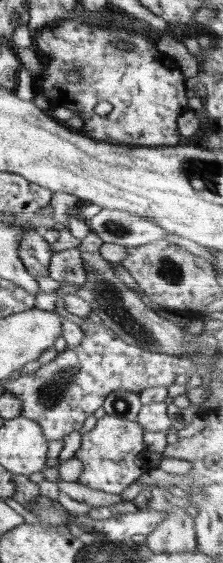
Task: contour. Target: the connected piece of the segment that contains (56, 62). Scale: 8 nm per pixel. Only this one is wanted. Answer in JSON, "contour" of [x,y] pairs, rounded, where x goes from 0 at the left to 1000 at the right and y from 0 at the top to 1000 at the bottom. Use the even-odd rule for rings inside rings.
{"contour":[[[336,32],[336,34],[287,34],[287,36],[269,36],[269,37],[260,37],[260,39],[251,39],[251,41],[242,41],[242,43],[215,43],[215,44],[211,44],[211,46],[206,46],[206,48],[197,48],[197,50],[184,50],[184,52],[179,52],[179,53],[175,53],[175,57],[170,57],[170,59],[161,59],[161,60],[152,60],[152,64],[148,64],[148,82],[152,82],[152,85],[157,85],[157,89],[161,89],[161,91],[166,91],[166,94],[170,94],[170,96],[175,96],[175,98],[179,98],[179,99],[184,99],[184,101],[188,101],[188,103],[211,103],[211,107],[206,107],[206,115],[211,115],[211,123],[206,123],[206,124],[202,124],[202,128],[193,128],[193,131],[184,131],[184,133],[179,133],[179,135],[175,135],[175,137],[161,137],[161,139],[152,139],[152,163],[175,163],[175,165],[179,165],[179,167],[197,167],[197,171],[206,171],[206,178],[215,178],[215,181],[220,181],[220,185],[224,185],[224,188],[229,188],[229,192],[247,192],[247,190],[278,190],[278,192],[300,192],[300,194],[309,194],[309,195],[318,195],[318,197],[327,197],[327,199],[332,199],[332,201],[336,201],[336,206],[350,206],[350,208],[354,208],[354,210],[377,210],[377,213],[372,213],[372,218],[377,218],[377,229],[386,229],[386,236],[377,236],[377,231],[372,231],[372,233],[368,233],[368,238],[377,238],[377,240],[386,240],[386,242],[390,242],[390,243],[413,243],[413,245],[417,245],[417,247],[430,247],[430,249],[444,249],[444,250],[466,250],[466,252],[489,252],[489,254],[493,254],[493,256],[516,256],[516,258],[592,258],[592,259],[632,259],[632,261],[776,261],[776,259],[789,259],[789,258],[798,258],[798,256],[807,256],[807,245],[812,245],[812,238],[807,238],[807,236],[803,236],[803,231],[798,231],[798,220],[794,220],[794,213],[798,213],[798,210],[807,210],[807,206],[816,206],[816,202],[825,202],[825,199],[816,199],[816,188],[825,188],[825,195],[834,195],[834,197],[839,197],[839,195],[843,195],[843,194],[848,194],[848,190],[852,190],[852,185],[843,185],[843,192],[834,192],[834,156],[852,156],[852,149],[843,149],[843,153],[825,153],[825,146],[843,146],[843,144],[839,144],[839,142],[834,142],[834,140],[825,140],[825,135],[816,135],[816,124],[812,124],[812,123],[807,123],[807,117],[803,117],[803,115],[798,115],[798,114],[789,114],[789,110],[780,110],[780,107],[762,107],[762,103],[744,103],[744,99],[735,99],[735,96],[717,96],[717,92],[709,92],[709,89],[700,89],[700,82],[691,82],[691,78],[673,78],[673,75],[664,75],[664,71],[655,71],[655,67],[637,67],[637,64],[628,64],[628,60],[583,60],[583,57],[574,57],[574,53],[556,53],[556,57],[547,57],[547,53],[511,53],[511,50],[493,50],[493,48],[480,48],[480,50],[475,50],[475,52],[466,52],[466,50],[439,50],[439,48],[413,48],[413,46],[395,46],[395,44],[390,44],[390,43],[386,43],[386,39],[381,39],[381,37],[372,37],[372,36],[368,36],[368,34],[363,34],[363,32]],[[520,73],[556,73],[556,76],[592,76],[592,80],[601,80],[601,89],[583,89],[583,92],[556,92],[556,89],[529,89],[529,85],[520,85]],[[341,126],[350,126],[350,128],[354,128],[354,130],[359,130],[359,144],[354,144],[354,146],[345,146],[345,147],[314,147],[314,146],[309,146],[309,144],[305,144],[305,131],[309,131],[309,128],[341,128]],[[462,178],[475,178],[475,181],[493,181],[493,185],[502,185],[502,199],[493,199],[493,202],[475,202],[475,206],[448,206],[448,202],[430,202],[430,199],[422,199],[422,192],[426,192],[426,190],[430,190],[430,188],[435,188],[435,187],[430,187],[430,185],[439,185],[439,183],[444,183],[444,181],[457,181],[457,179],[462,179]]]}

